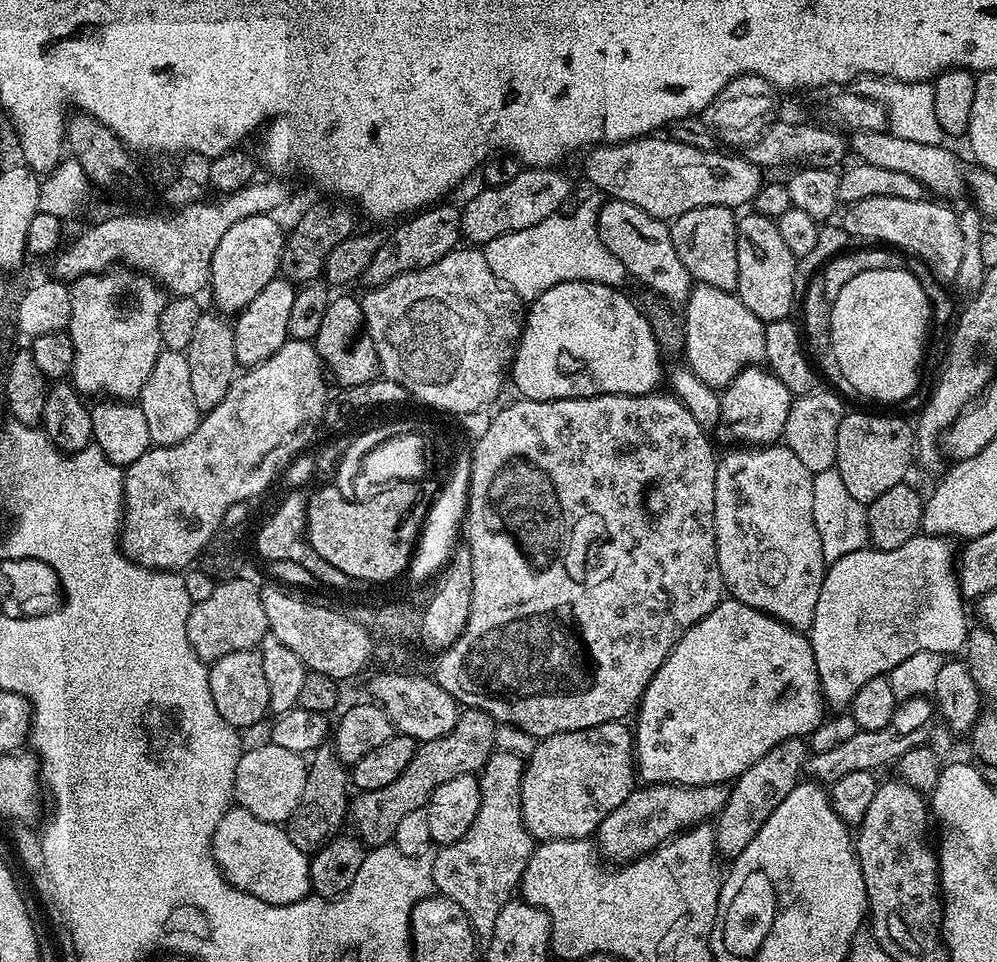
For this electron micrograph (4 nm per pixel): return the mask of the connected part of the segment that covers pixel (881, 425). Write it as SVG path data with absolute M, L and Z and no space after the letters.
M849 411L842 418L838 426L838 454L836 455L836 472L842 474L842 483L850 498L854 498L862 505L871 504L878 494L886 494L890 486L905 483L908 467L914 460L914 428L911 423L899 420L896 416L875 416L872 412Z

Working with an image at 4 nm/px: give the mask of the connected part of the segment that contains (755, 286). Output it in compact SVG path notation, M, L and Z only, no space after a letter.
M754 210L745 211L743 215L736 222L738 282L734 294L742 302L742 306L750 310L750 314L754 314L762 321L789 319L798 300L794 290L798 258L790 254L782 234L778 234L778 226L773 217L763 216Z

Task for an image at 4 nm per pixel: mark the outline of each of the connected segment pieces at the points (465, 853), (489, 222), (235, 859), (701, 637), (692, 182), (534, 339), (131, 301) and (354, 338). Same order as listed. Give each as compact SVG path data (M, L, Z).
M493 751L478 773L480 781L480 805L478 818L474 818L474 826L458 838L458 842L446 844L435 849L432 856L432 886L439 895L450 898L450 902L458 902L458 906L466 914L477 941L487 942L494 934L494 921L498 919L498 910L513 899L519 889L520 879L534 851L532 835L526 830L522 818L522 780L524 778L525 761L509 752Z
M525 167L513 180L502 186L481 187L480 193L470 197L460 208L461 237L469 245L483 246L494 242L494 238L502 238L502 234L538 226L538 222L557 215L572 192L572 184L562 173L556 171L560 170L555 167Z
M233 806L228 809L226 814L222 814L222 822L218 822L218 826L214 830L212 853L225 880L230 881L238 890L242 890L254 898L262 898L262 902L293 904L304 900L312 892L312 865L309 853L298 850L298 846L294 846L294 842L290 842L287 827L259 821L242 807Z
M724 598L672 647L672 653L648 683L634 712L634 763L645 785L723 784L741 776L778 742L808 735L826 713L812 641L770 614L735 598Z
M664 134L625 140L622 144L598 144L583 153L584 176L594 187L601 188L596 190L603 193L605 197L630 202L638 206L638 210L646 210L646 214L665 222L677 220L682 214L690 210L698 210L702 206L722 206L740 210L751 205L761 184L765 183L765 173L759 166L750 163L745 155L733 154L728 150L716 151L712 148L687 145L686 142L668 136L666 138Z
M567 280L558 286L542 293L537 300L531 301L527 309L520 334L520 343L516 345L516 359L512 362L510 369L510 380L516 383L516 388L520 391L519 395L525 400L573 400L583 396L647 396L655 393L660 384L660 379L665 379L666 368L660 365L662 353L654 334L650 330L650 322L646 322L641 305L636 304L620 288L611 288L598 282L582 282L581 280Z
M117 266L71 281L68 337L74 342L70 383L85 398L135 401L162 351L158 318L166 296L151 276Z
M340 296L329 299L326 314L322 314L322 326L315 338L316 353L323 360L331 379L341 384L345 390L351 390L369 384L381 375L380 359L374 342L364 327L364 311L360 300L352 296Z

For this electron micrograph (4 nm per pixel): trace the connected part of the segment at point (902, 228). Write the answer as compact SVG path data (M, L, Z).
M862 198L862 202L854 202L843 209L844 220L842 219L842 226L848 231L848 235L853 241L866 240L862 242L871 242L876 246L887 246L889 249L899 250L901 253L916 256L922 262L926 262L926 266L930 266L930 270L939 280L951 282L952 279L956 280L959 277L959 266L962 261L962 237L961 231L958 228L959 218L957 216L957 209L955 207L947 208L944 204L947 203L937 202L932 198L925 198L923 200L911 200L910 198Z

